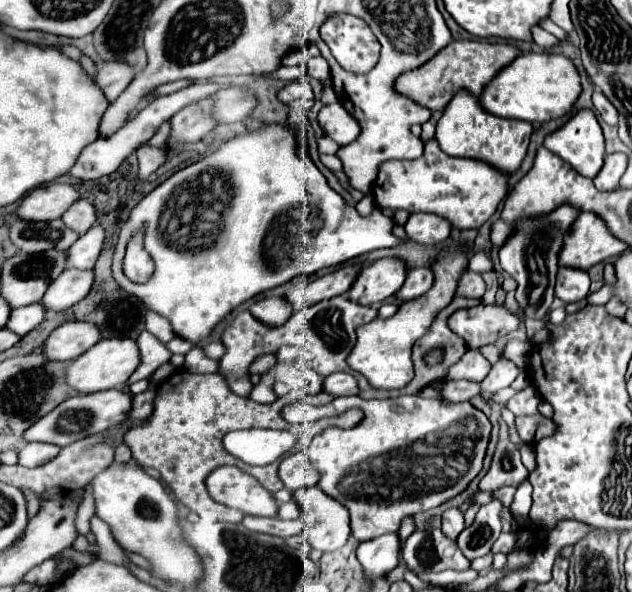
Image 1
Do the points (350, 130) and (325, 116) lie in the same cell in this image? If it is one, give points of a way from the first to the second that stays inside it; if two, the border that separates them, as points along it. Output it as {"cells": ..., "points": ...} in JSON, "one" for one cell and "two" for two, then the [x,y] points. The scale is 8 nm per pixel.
{"cells":"one","points":[[338,124]]}

